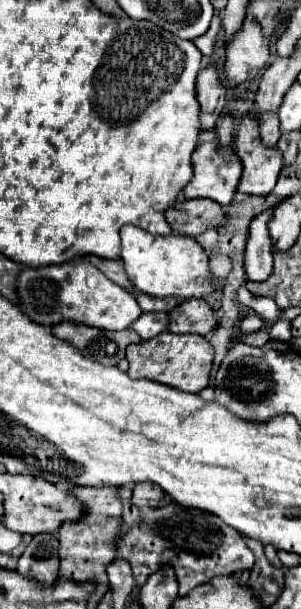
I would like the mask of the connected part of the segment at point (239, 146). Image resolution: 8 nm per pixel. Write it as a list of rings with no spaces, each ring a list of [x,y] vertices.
[[[250,112],[242,116],[236,134],[236,152],[244,166],[238,192],[254,196],[270,194],[284,166],[282,152],[276,146],[266,146],[262,142],[256,116]]]

